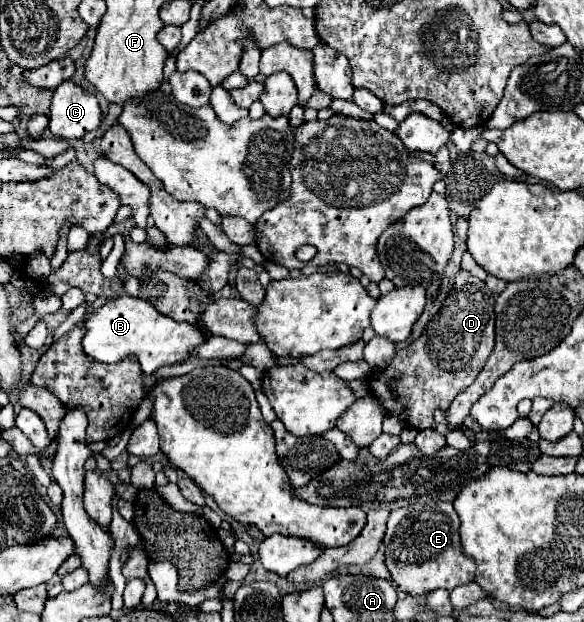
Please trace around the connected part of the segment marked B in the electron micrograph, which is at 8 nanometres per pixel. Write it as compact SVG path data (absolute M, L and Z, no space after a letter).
M127 293L117 295L117 299L109 299L103 307L97 307L87 313L83 327L85 335L81 345L85 355L99 363L119 363L121 359L135 357L145 375L153 373L161 365L171 365L187 359L191 349L205 341L205 335L193 325L177 323L161 315L147 301L131 297Z

